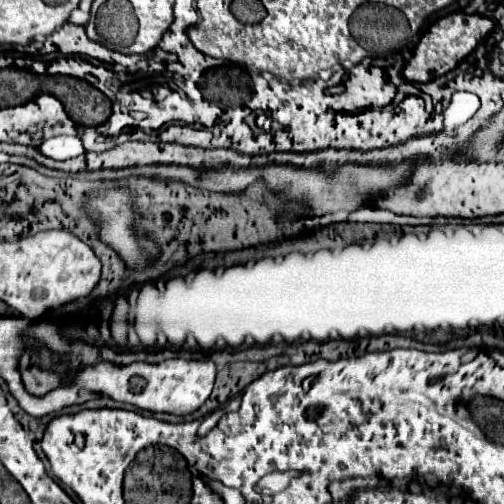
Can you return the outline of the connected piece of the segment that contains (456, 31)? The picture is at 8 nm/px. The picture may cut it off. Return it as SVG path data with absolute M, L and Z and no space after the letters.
M450 13L446 17L440 17L420 39L414 57L408 61L404 69L404 79L410 83L428 83L452 69L458 67L460 61L464 61L484 39L490 31L494 29L494 21L486 19L484 15L468 15L468 13Z

